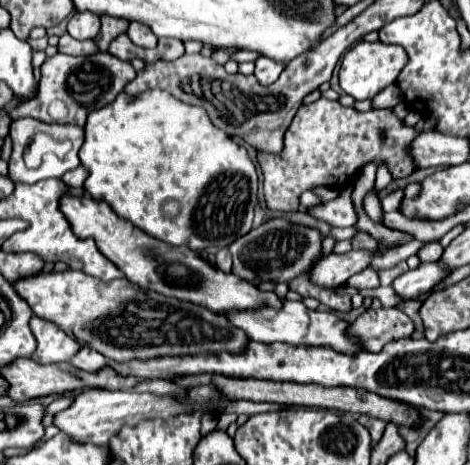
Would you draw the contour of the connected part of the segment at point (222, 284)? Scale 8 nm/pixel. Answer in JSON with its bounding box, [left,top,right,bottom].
[60,194,282,314]

